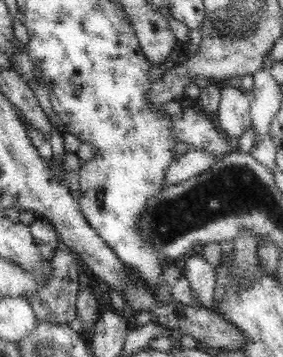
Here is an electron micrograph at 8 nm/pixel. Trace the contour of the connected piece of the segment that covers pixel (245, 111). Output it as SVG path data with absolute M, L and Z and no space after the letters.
M221 85L218 127L231 139L239 138L251 128L250 104L251 97L244 90Z

